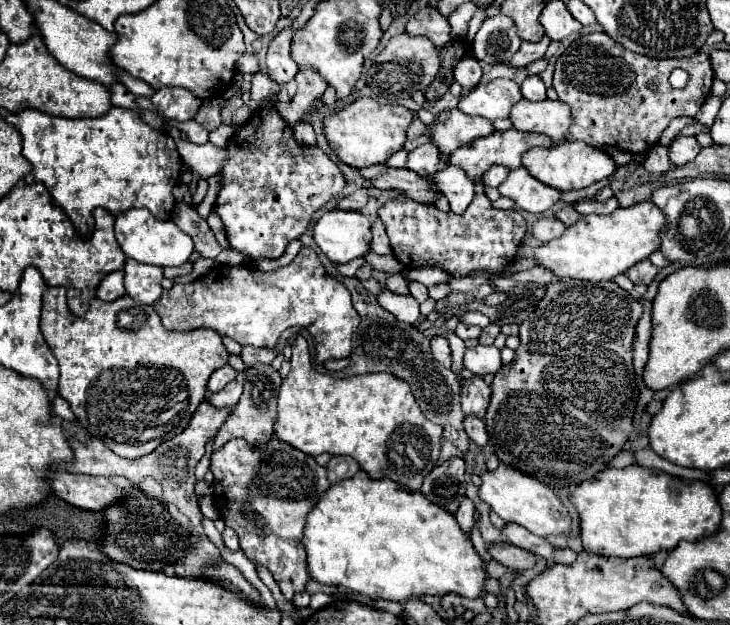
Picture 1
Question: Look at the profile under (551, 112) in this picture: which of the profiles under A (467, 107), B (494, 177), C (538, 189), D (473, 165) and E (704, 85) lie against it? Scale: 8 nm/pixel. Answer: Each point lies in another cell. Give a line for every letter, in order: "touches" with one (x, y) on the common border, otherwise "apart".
A: touches (512, 106)
B: apart
C: apart
D: touches (533, 132)
E: touches (570, 116)

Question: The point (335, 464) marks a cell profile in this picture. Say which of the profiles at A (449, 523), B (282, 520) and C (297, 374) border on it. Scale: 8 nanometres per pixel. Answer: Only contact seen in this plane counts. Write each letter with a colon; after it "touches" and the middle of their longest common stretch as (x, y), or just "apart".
A: touches (346, 478)
B: touches (326, 475)
C: touches (349, 456)

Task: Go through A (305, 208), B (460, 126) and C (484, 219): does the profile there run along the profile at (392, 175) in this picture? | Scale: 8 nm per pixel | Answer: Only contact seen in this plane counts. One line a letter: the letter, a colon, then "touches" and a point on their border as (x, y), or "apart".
A: apart
B: apart
C: touches (415, 200)

